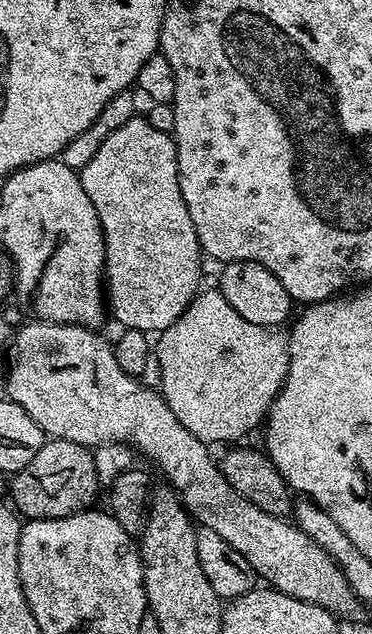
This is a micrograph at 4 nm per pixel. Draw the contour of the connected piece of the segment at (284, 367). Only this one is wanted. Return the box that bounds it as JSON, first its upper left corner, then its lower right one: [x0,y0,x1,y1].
[156,288,290,444]

